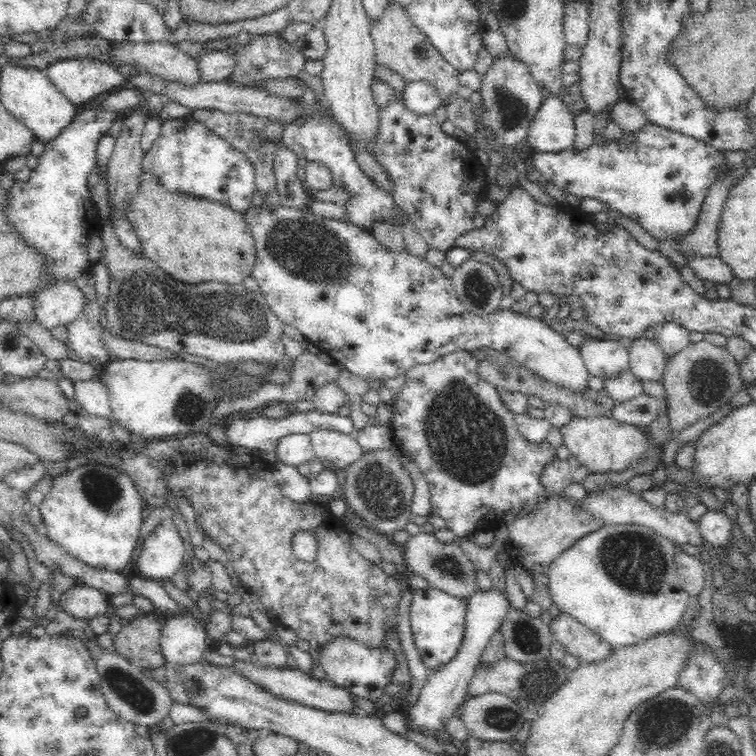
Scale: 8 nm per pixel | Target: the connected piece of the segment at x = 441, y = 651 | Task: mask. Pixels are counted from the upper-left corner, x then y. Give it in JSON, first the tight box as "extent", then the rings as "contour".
{"extent":[409,588,467,671],"contour":[[[434,588],[417,589],[409,601],[409,623],[415,656],[428,671],[446,664],[461,643],[467,603]]]}

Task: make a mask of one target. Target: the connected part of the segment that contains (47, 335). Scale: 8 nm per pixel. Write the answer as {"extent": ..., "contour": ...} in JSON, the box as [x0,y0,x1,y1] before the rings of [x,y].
{"extent":[16,324,75,360],"contour":[[[42,324],[16,325],[21,332],[28,336],[49,360],[64,360],[75,357],[67,341],[59,340],[51,334],[51,329]]]}

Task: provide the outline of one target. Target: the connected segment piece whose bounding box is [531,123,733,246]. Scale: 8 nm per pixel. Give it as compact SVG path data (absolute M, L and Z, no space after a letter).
M646 123L634 132L622 131L618 140L597 142L583 150L568 149L562 152L537 153L531 156L535 168L548 180L567 193L580 198L594 198L608 210L638 224L650 238L662 244L677 243L698 226L704 210L704 202L710 196L712 186L722 174L730 172L733 166L728 162L724 150L686 133Z

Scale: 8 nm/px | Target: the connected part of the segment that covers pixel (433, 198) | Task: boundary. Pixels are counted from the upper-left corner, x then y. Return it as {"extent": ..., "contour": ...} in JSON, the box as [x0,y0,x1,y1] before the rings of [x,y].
{"extent":[340,95,489,252],"contour":[[[399,95],[396,96],[396,100],[392,100],[392,104],[388,104],[386,108],[382,108],[378,113],[378,120],[375,129],[371,132],[369,139],[358,139],[354,136],[351,136],[349,132],[340,130],[340,140],[345,140],[345,143],[348,144],[353,150],[358,150],[362,148],[363,150],[370,151],[370,154],[376,159],[379,166],[383,170],[383,174],[386,175],[387,182],[391,184],[391,193],[396,201],[396,204],[406,212],[409,216],[409,219],[414,224],[414,227],[417,229],[420,235],[423,236],[423,239],[427,242],[427,245],[434,250],[439,250],[440,252],[449,252],[452,248],[456,247],[456,240],[466,234],[466,232],[473,229],[473,222],[476,217],[480,217],[480,204],[484,202],[487,198],[487,193],[489,190],[488,174],[486,173],[486,168],[480,163],[478,155],[476,155],[476,150],[470,148],[468,144],[460,142],[458,138],[454,138],[453,135],[446,134],[444,130],[440,127],[441,124],[436,119],[436,115],[419,115],[418,113],[406,110],[404,105],[399,100]]]}

